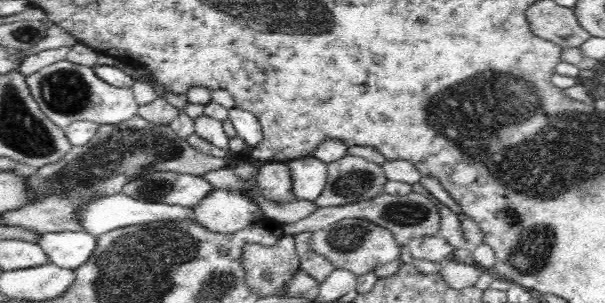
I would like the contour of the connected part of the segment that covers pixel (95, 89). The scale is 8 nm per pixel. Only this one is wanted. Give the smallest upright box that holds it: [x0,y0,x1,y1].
[26,59,139,129]

